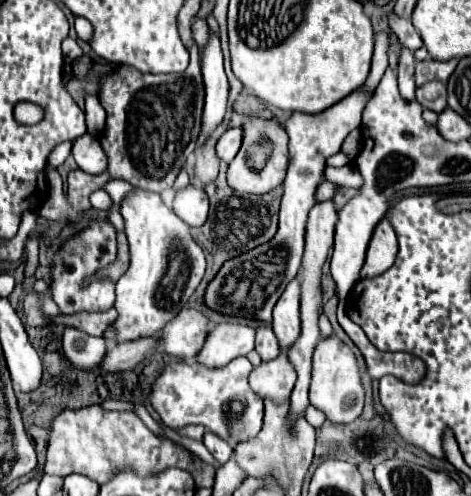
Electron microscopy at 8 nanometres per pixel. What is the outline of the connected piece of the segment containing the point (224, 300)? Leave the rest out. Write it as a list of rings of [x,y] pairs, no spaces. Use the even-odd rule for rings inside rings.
[[[364,87],[342,101],[334,103],[332,107],[320,111],[320,113],[292,113],[292,117],[286,121],[286,133],[290,137],[288,149],[290,149],[290,165],[284,179],[284,195],[280,205],[280,225],[278,233],[272,237],[272,241],[258,245],[252,251],[246,251],[234,259],[228,259],[216,277],[208,283],[204,293],[204,303],[216,313],[224,313],[230,317],[242,317],[242,319],[258,319],[270,325],[272,321],[272,309],[278,303],[280,295],[288,287],[292,279],[296,279],[298,269],[302,265],[302,253],[304,253],[304,229],[306,229],[306,217],[308,211],[314,207],[316,199],[316,187],[324,175],[326,157],[340,151],[342,141],[348,137],[350,131],[358,129],[362,125],[362,111],[366,103],[372,99],[372,93],[368,93]]]

